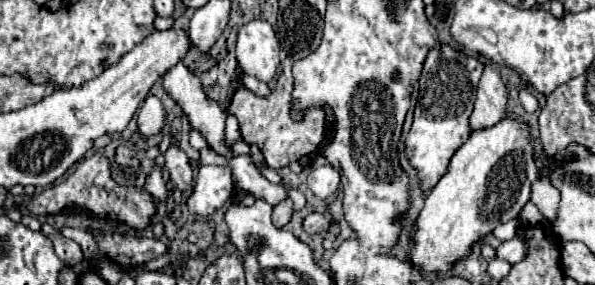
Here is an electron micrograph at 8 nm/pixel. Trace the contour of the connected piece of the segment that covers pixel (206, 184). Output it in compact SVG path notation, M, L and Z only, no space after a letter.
M198 166L194 190L186 204L194 214L212 214L228 202L234 184L228 166Z

